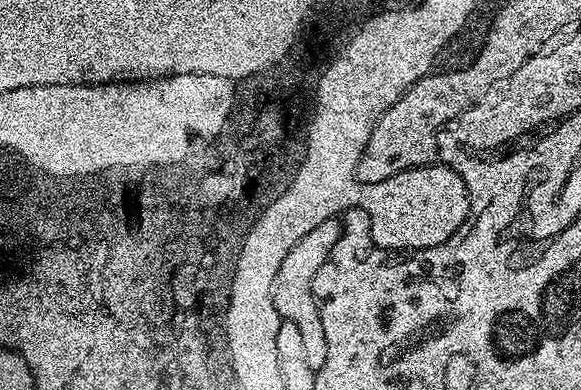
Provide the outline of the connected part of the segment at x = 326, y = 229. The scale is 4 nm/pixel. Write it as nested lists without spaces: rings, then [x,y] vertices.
[[[328,219],[321,222],[319,225],[315,225],[315,229],[311,229],[311,233],[305,234],[303,237],[299,237],[299,241],[295,241],[295,245],[291,245],[291,249],[287,253],[287,257],[283,257],[283,265],[279,269],[279,273],[275,273],[276,277],[285,277],[284,280],[278,280],[275,286],[271,289],[271,297],[273,298],[273,304],[275,309],[279,310],[281,305],[291,305],[291,315],[297,317],[299,321],[303,323],[309,323],[309,325],[303,325],[303,333],[299,333],[303,341],[303,351],[301,359],[303,363],[306,363],[310,367],[310,372],[316,373],[318,369],[323,365],[326,353],[326,341],[323,337],[323,321],[319,317],[317,312],[317,302],[315,297],[285,297],[281,295],[281,291],[287,291],[287,289],[293,289],[299,293],[301,289],[302,277],[309,277],[309,275],[315,275],[319,273],[319,265],[323,265],[323,261],[327,261],[327,257],[331,253],[331,249],[335,247],[335,241],[341,235],[341,219]]]

